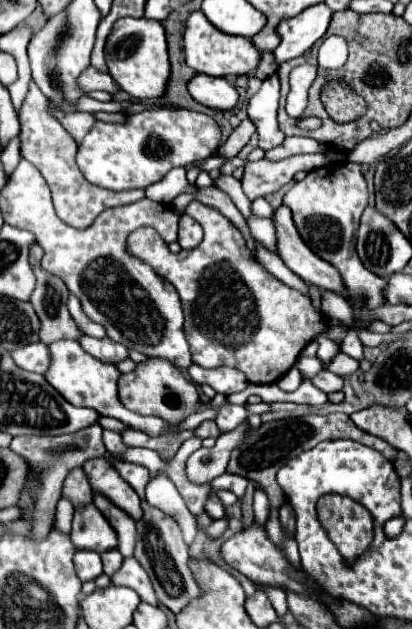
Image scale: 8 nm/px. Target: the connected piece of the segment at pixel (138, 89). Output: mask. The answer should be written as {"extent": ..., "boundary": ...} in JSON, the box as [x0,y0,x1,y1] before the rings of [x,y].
{"extent":[106,17,170,99],"boundary":[[[134,17],[118,19],[106,41],[106,59],[114,81],[134,99],[158,99],[166,93],[170,79],[170,59],[164,27],[158,21]]]}

